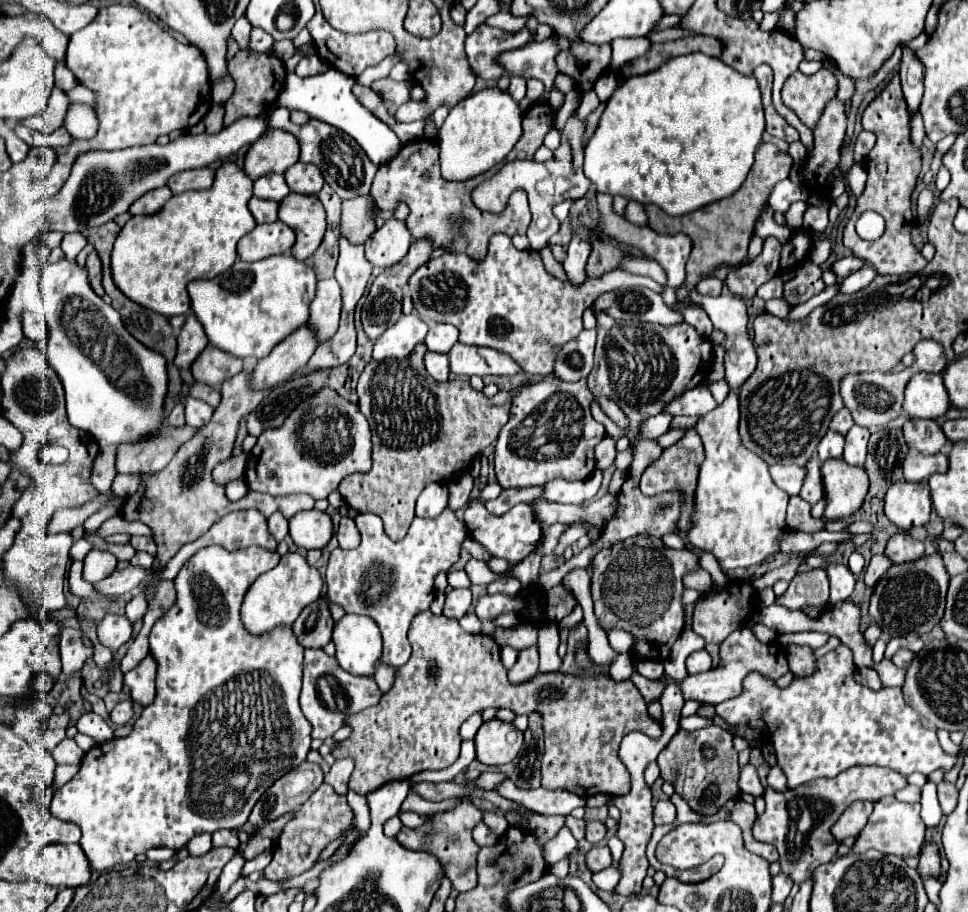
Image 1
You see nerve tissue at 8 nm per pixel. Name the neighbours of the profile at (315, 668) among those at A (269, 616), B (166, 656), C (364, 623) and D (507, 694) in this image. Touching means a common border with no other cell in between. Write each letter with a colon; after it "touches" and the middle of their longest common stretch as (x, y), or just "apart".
A: apart
B: touches (299, 696)
C: touches (348, 671)
D: touches (364, 709)

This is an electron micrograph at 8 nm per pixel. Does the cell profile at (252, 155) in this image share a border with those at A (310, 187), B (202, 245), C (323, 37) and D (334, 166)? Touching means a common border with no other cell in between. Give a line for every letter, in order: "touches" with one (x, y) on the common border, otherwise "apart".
A: touches (289, 166)
B: touches (247, 174)
C: apart
D: touches (292, 134)

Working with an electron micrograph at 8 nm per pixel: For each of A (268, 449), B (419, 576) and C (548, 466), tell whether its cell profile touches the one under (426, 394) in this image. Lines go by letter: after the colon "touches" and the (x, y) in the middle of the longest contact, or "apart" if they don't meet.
A: touches (370, 449)
B: touches (383, 526)
C: touches (509, 413)

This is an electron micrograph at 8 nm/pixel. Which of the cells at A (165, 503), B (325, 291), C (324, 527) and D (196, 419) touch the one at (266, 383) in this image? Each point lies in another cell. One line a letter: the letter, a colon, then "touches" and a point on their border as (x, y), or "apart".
A: touches (251, 388)
B: touches (313, 333)
C: apart
D: apart

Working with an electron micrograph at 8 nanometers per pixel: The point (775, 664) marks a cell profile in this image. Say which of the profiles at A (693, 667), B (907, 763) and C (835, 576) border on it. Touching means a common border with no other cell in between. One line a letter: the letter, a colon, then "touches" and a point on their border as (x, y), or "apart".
A: touches (700, 672)
B: touches (742, 683)
C: apart

